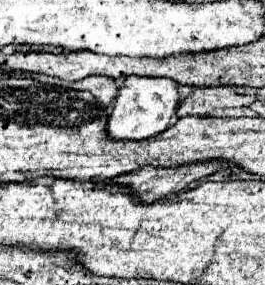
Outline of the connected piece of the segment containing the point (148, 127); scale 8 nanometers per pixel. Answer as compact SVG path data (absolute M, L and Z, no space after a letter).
M137 76L125 78L123 84L125 86L119 88L119 94L115 98L115 106L107 122L107 132L117 140L145 140L163 132L169 126L181 102L177 92L179 84L171 78L137 78Z

